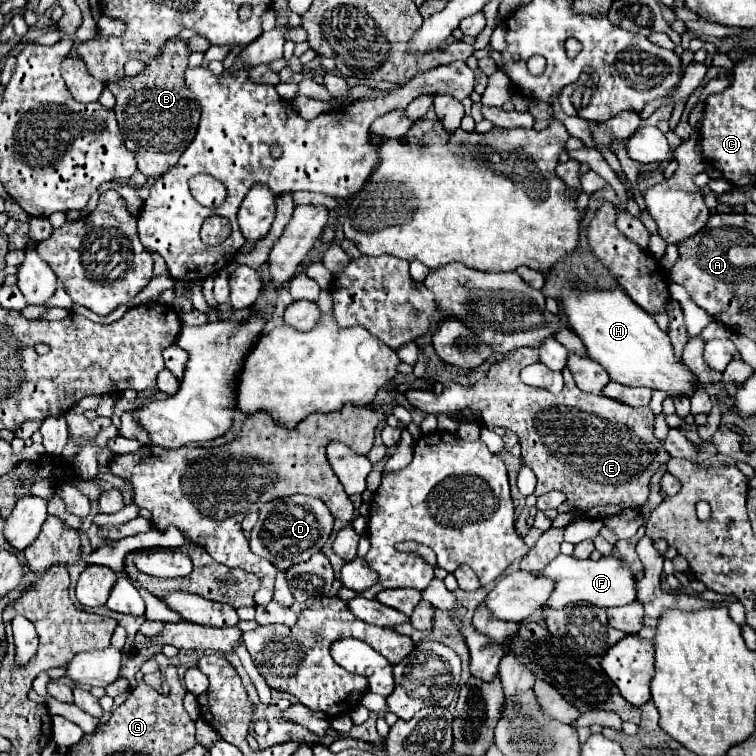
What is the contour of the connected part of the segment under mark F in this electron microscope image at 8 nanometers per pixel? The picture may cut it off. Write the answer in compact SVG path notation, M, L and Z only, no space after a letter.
M560 554L544 570L540 570L540 574L554 582L554 590L544 604L546 608L552 610L562 610L568 604L578 604L578 602L588 602L600 608L612 608L612 606L626 606L628 602L636 600L636 578L614 556L602 556L598 562L594 562Z

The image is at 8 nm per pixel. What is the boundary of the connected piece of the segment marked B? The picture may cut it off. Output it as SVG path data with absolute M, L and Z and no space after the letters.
M174 38L166 42L160 58L146 64L138 76L108 84L110 92L116 96L114 112L126 148L136 156L138 170L148 178L158 178L166 170L170 170L196 134L200 112L196 102L192 100L194 96L184 84L188 56L190 50L186 48L186 42Z

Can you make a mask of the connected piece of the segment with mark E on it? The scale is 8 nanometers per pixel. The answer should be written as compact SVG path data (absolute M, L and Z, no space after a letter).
M510 354L504 360L490 366L486 378L478 380L472 386L462 386L456 382L446 382L442 394L434 394L432 390L410 390L406 394L414 408L424 414L446 414L458 418L466 412L472 412L478 424L486 426L505 426L518 434L522 442L522 458L524 464L536 474L536 496L542 496L550 490L560 490L566 494L568 510L574 512L574 520L589 518L588 516L608 516L618 514L626 508L640 510L648 500L648 484L654 472L658 472L660 464L666 464L672 456L666 452L664 442L654 436L654 412L644 408L632 408L622 402L614 402L606 396L594 396L578 390L574 376L570 370L564 370L564 390L560 394L550 394L548 390L530 388L520 380L520 354Z

